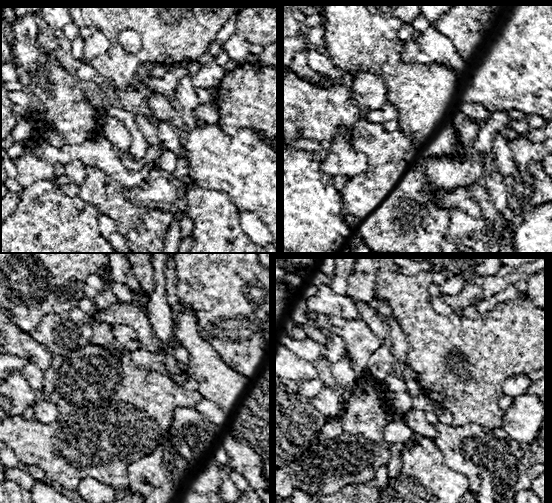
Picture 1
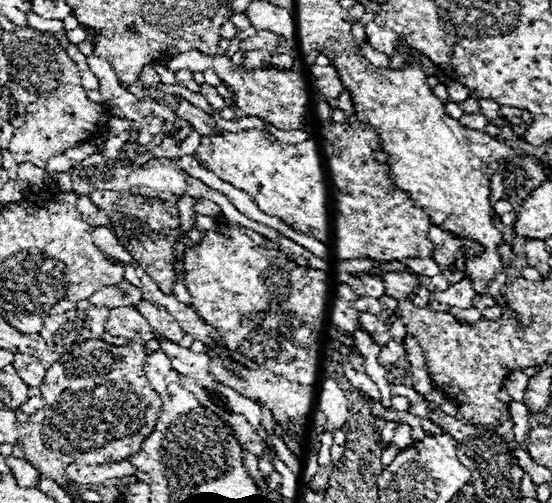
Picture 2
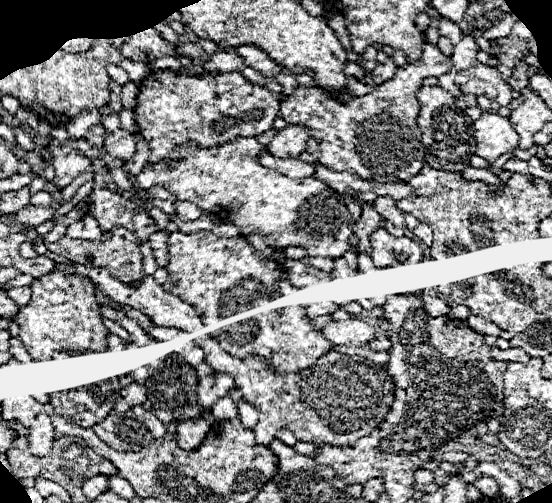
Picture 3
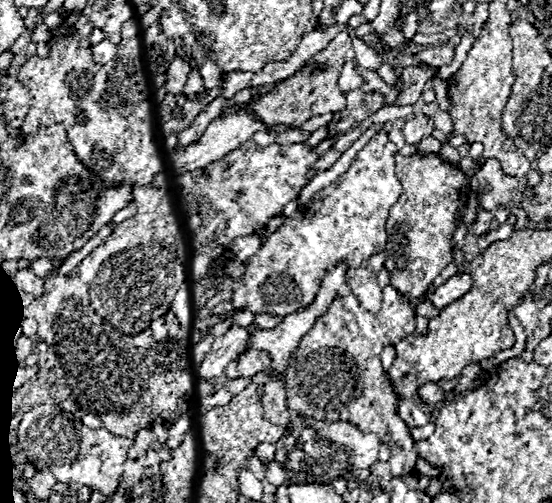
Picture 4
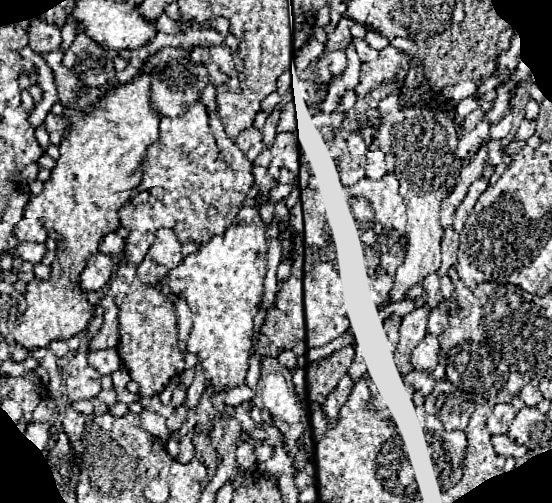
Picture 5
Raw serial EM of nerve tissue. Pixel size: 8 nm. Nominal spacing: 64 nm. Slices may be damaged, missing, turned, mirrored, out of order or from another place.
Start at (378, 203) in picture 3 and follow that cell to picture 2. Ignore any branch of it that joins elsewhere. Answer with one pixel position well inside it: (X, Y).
(365, 286)

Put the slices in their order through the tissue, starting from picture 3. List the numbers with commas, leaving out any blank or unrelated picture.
3, 4, 1, 5, 2

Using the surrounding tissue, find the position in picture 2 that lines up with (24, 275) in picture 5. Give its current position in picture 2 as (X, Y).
(361, 11)

